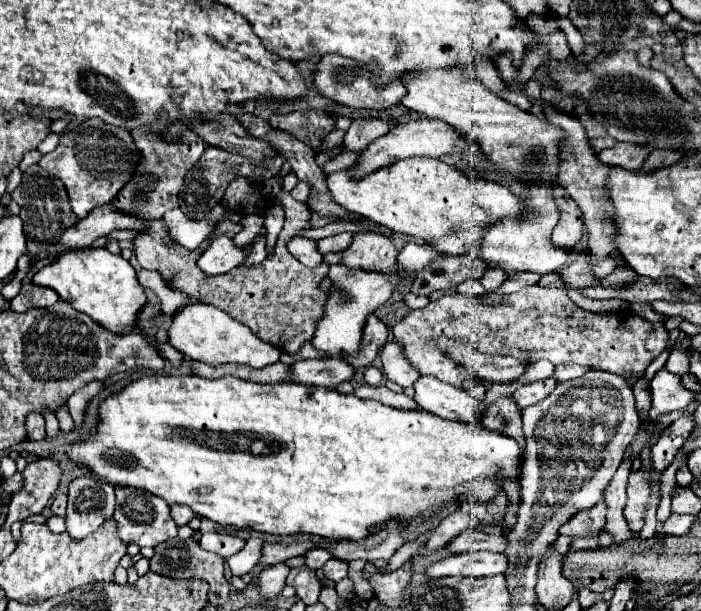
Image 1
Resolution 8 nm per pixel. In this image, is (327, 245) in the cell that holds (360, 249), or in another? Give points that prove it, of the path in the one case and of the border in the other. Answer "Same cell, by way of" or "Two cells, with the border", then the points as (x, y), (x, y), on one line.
Two cells, with the border (323, 256), (327, 255), (328, 253), (341, 253), (342, 251), (345, 251), (351, 245), (353, 234)

